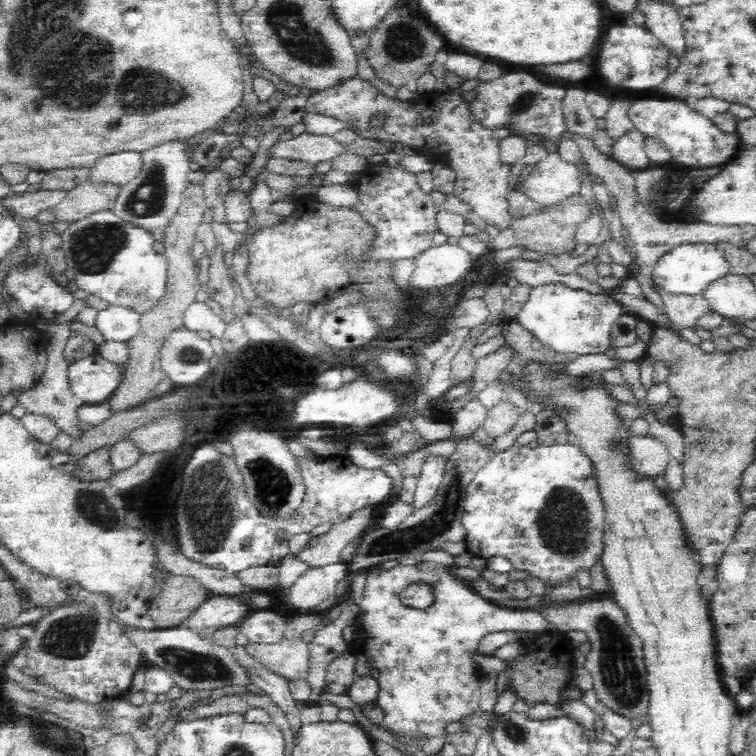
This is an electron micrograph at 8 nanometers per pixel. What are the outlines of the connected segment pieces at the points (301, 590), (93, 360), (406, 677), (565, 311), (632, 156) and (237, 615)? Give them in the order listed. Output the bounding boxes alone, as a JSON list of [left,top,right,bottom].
[[285,561,349,613],[67,353,123,404],[348,562,556,737],[515,283,623,356],[608,127,653,171],[184,594,251,639]]

